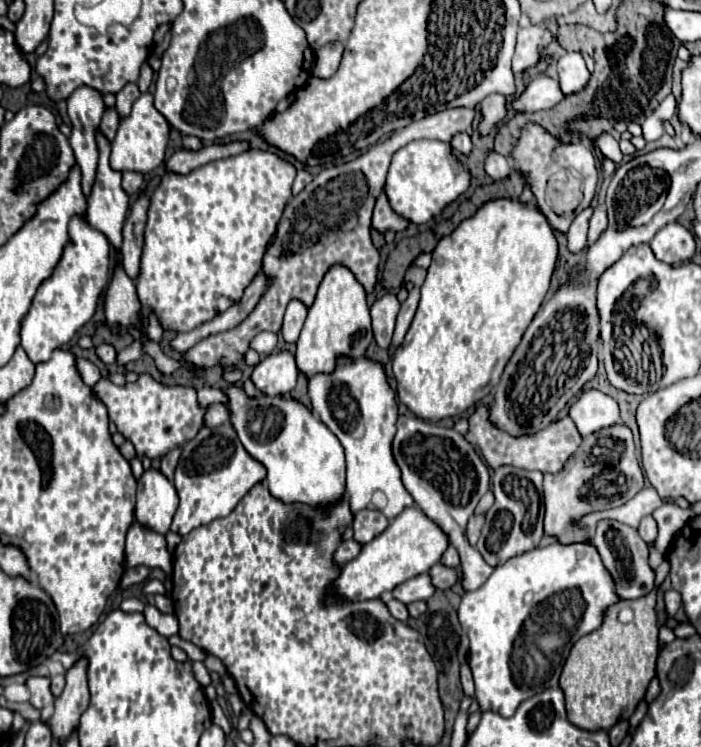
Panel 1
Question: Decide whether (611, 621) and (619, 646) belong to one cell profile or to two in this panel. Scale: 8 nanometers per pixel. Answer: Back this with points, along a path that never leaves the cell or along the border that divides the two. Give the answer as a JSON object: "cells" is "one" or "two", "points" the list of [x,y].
{"cells":"one","points":[[614,634]]}

